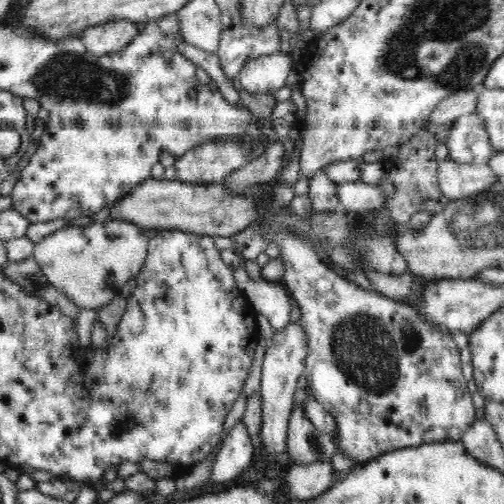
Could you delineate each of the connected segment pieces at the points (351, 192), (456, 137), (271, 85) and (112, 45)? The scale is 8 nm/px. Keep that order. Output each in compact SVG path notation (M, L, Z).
M364 182L337 184L338 201L342 202L341 208L348 212L363 212L380 210L386 204L386 195L378 185L368 185Z
M476 113L460 116L450 126L446 143L449 149L448 159L458 163L487 164L495 152L485 121Z
M290 52L249 58L243 64L234 85L250 93L273 94L276 89L285 86L286 78L294 66Z
M116 19L90 26L79 36L90 54L100 56L124 48L139 33L136 25L126 19Z

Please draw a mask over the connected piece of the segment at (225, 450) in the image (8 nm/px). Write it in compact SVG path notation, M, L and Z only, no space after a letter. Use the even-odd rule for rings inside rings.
M240 419L222 440L208 482L226 484L230 480L234 481L255 460L254 454L248 427Z

